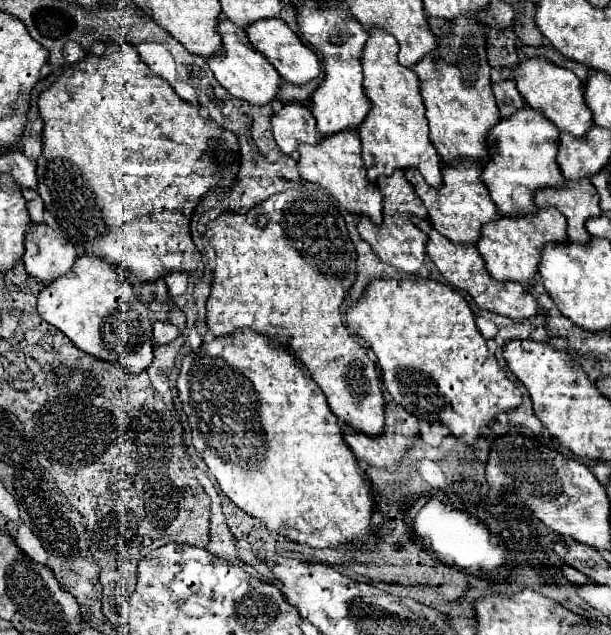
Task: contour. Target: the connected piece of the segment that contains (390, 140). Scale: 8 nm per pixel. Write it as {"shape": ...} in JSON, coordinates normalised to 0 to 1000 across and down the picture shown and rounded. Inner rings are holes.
{"shape":[[[607,46],[591,99],[597,115],[594,137],[607,159],[601,191],[594,191],[588,203],[588,216],[594,225],[594,254],[601,260],[601,282],[614,288],[624,276],[676,263],[692,276],[699,291],[718,298],[725,285],[725,257],[709,225],[702,222],[702,197],[696,187],[696,165],[682,128],[686,121],[650,96],[646,58],[624,46]]]}

